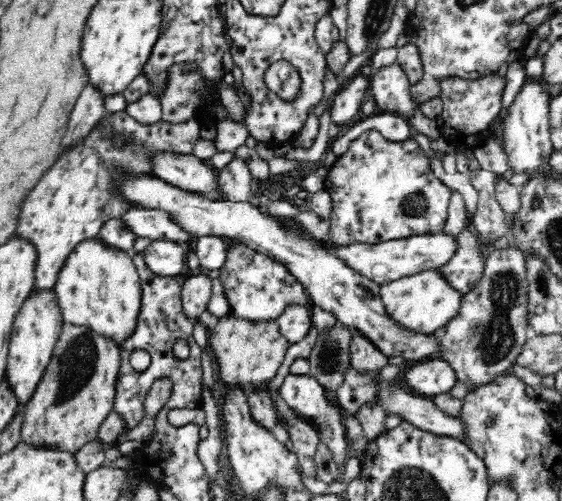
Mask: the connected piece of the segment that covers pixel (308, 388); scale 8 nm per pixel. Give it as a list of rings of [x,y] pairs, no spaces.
[[[289,373],[288,376],[284,378],[284,383],[278,392],[287,405],[292,408],[294,412],[297,412],[296,416],[300,417],[300,420],[308,422],[308,424],[319,431],[321,441],[330,449],[333,454],[334,462],[342,469],[350,457],[346,430],[342,421],[345,413],[338,405],[331,406],[331,404],[327,402],[324,389],[325,388],[309,374],[298,376]]]

